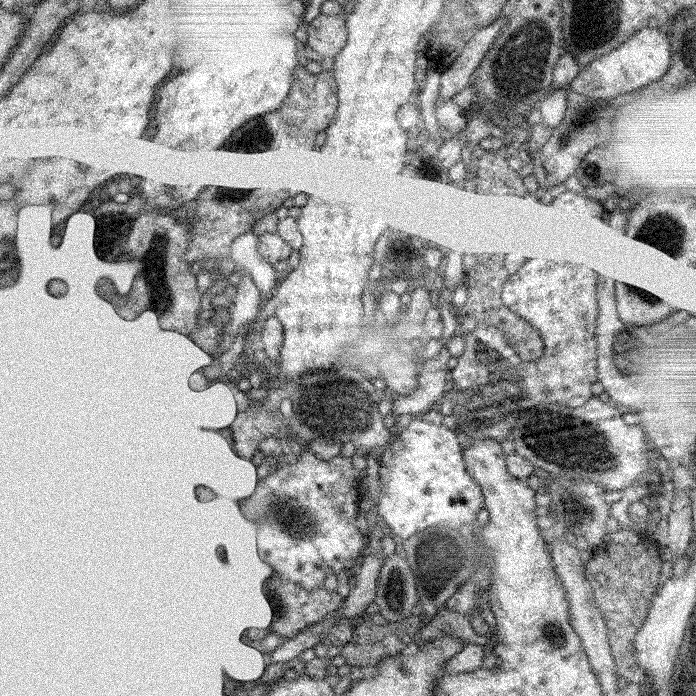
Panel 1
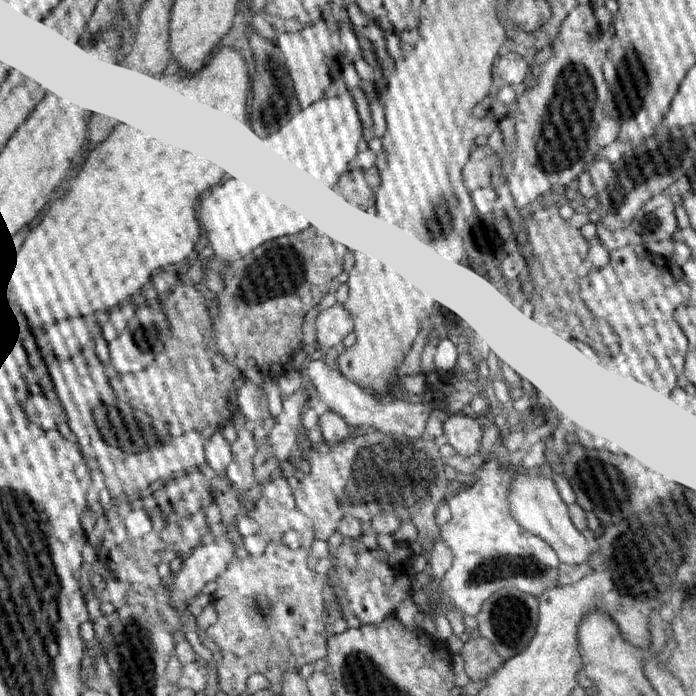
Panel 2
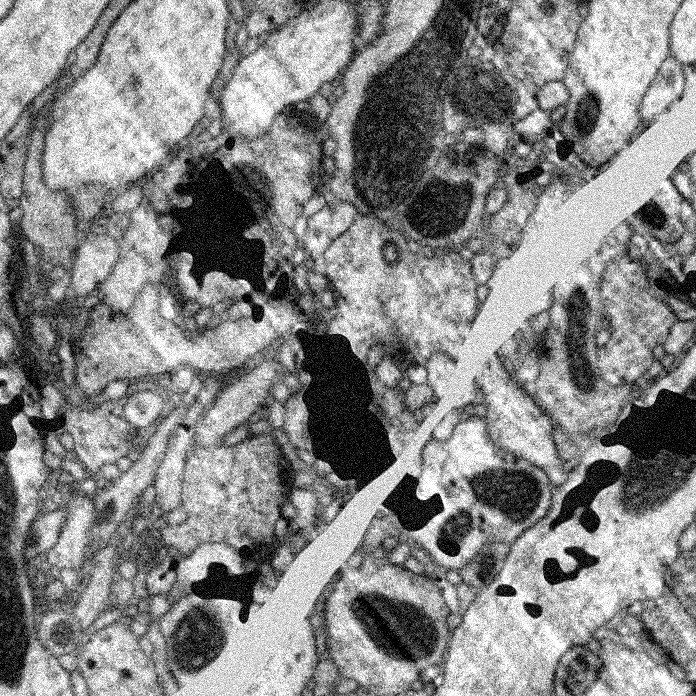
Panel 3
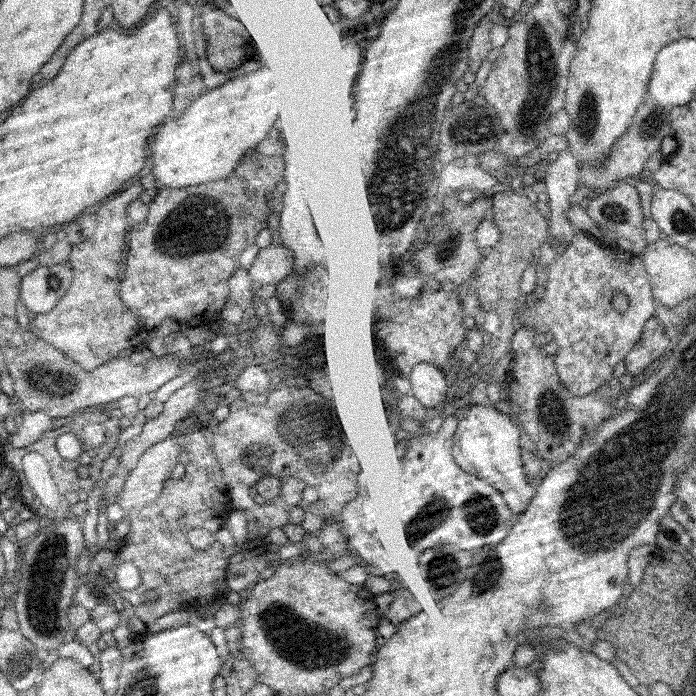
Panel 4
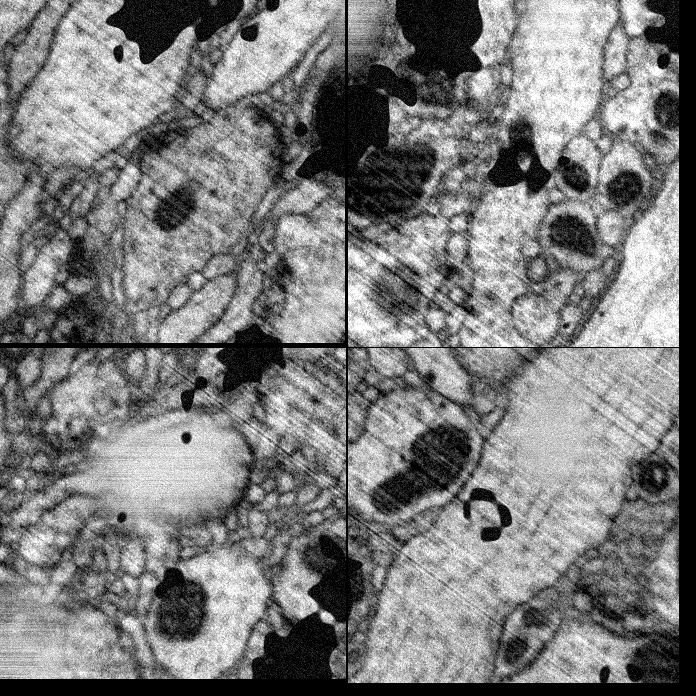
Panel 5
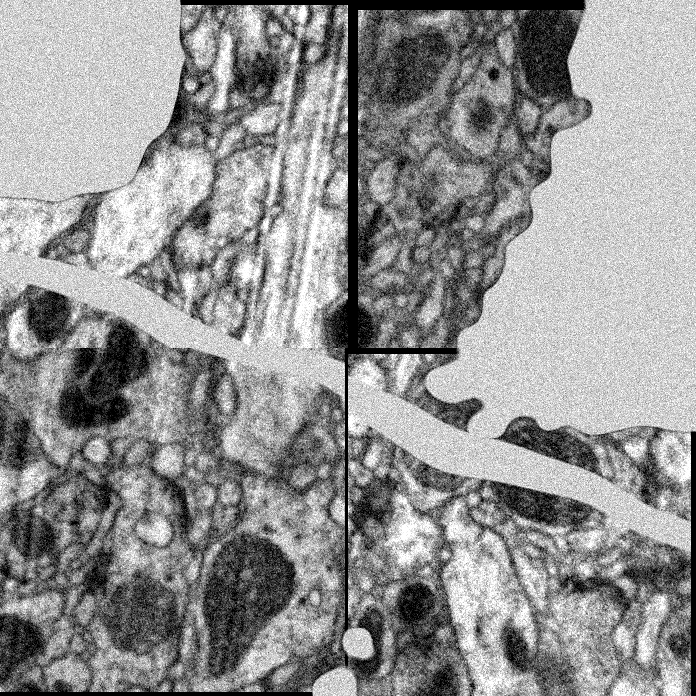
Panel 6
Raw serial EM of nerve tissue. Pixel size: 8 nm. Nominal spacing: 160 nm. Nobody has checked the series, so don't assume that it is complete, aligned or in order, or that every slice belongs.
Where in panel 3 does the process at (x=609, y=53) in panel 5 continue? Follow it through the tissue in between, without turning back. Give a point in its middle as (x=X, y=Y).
(x=668, y=85)

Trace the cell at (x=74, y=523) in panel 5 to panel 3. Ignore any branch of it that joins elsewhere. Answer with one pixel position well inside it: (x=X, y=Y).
(x=69, y=554)

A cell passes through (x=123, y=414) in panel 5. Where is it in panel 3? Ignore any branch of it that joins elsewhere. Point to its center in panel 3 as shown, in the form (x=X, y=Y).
(x=101, y=434)

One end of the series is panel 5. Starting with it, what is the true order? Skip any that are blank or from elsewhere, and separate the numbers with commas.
5, 3, 4, 2, 1, 6

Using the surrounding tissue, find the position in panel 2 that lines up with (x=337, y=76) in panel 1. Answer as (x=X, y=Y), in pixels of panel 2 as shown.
(x=391, y=157)

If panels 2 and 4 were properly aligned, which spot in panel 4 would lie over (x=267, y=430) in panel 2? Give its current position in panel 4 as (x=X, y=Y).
(x=191, y=374)

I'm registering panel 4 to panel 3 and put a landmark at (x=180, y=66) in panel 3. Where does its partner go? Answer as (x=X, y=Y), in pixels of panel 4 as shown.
(x=136, y=100)

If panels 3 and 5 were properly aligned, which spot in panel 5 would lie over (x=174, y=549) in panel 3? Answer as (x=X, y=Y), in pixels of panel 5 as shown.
(x=149, y=532)

